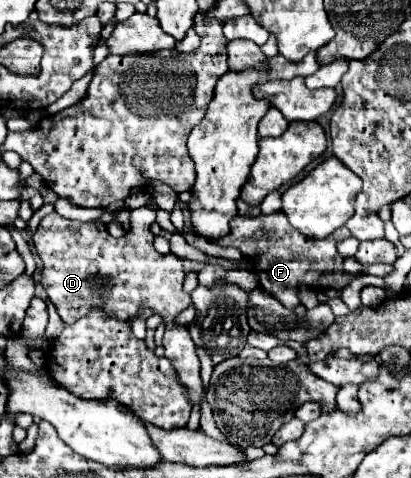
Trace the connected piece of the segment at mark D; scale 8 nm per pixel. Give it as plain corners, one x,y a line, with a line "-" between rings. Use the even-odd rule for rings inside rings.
144,206
135,209
131,213
128,234
122,238
112,238
106,232
106,226
100,222
76,222
62,218
58,212
44,216
34,234
36,254
42,260
40,284
66,324
74,324
98,304
102,304
102,308
110,308
110,312
114,312
114,316
120,320
132,320
144,308
160,314
166,326
166,358
172,362
178,384
188,390
188,400
194,406
200,404
204,394
200,360
186,328
174,324
174,318
190,306
190,294
182,290
182,260
172,254
162,256
154,252
150,226
155,221
156,210
153,208

